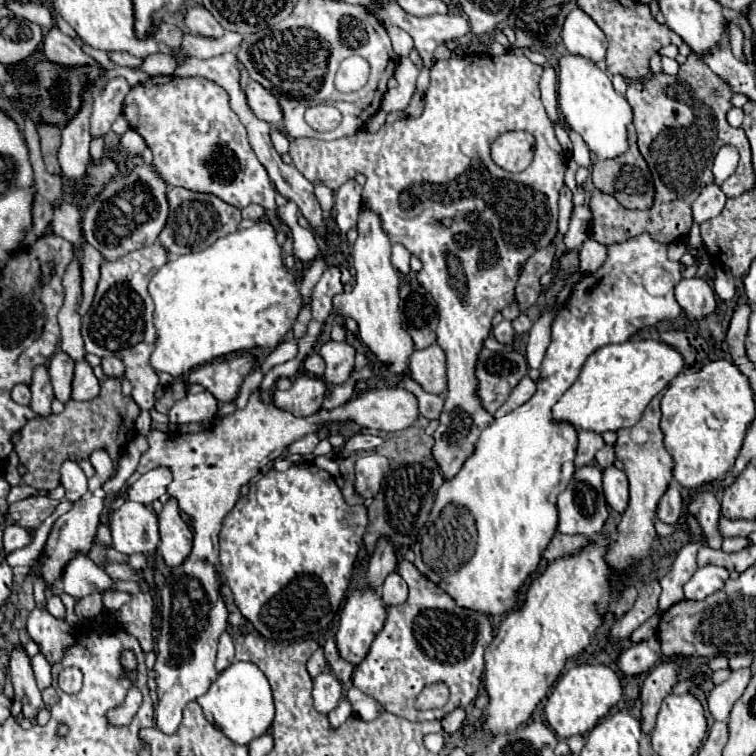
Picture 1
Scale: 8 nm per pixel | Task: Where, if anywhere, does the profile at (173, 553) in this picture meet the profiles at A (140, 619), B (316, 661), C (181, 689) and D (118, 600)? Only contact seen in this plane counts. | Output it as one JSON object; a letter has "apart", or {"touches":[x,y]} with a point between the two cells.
{"A":"apart","B":"apart","C":{"touches":[190,551]},"D":"apart"}

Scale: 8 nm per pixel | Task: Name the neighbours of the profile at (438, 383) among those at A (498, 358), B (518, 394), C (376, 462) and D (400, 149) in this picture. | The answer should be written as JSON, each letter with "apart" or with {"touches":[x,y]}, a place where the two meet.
{"A":"apart","B":"apart","C":"apart","D":{"touches":[445,364]}}

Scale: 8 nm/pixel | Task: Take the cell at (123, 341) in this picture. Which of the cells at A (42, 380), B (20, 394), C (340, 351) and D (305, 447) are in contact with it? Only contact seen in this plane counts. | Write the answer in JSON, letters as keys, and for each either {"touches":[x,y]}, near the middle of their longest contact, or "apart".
{"A":"apart","B":"apart","C":"apart","D":"apart"}

